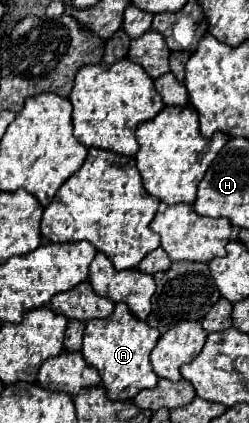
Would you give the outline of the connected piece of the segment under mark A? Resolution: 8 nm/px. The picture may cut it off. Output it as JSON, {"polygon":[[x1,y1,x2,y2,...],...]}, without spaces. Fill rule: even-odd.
{"polygon":[[123,302,115,304,115,310,107,318,95,318,87,322,83,336,83,358,95,366,101,374,101,384,105,386,109,398,113,400,131,400,143,388,157,386,157,374,151,368,149,354,159,338,159,330,151,328,145,320,139,320,131,314,129,306]]}

